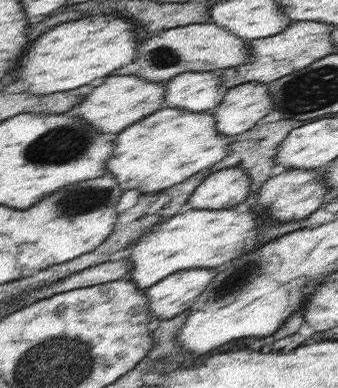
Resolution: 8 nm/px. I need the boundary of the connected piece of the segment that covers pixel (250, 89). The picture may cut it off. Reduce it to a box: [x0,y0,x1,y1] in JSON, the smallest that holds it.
[212,82,274,138]

